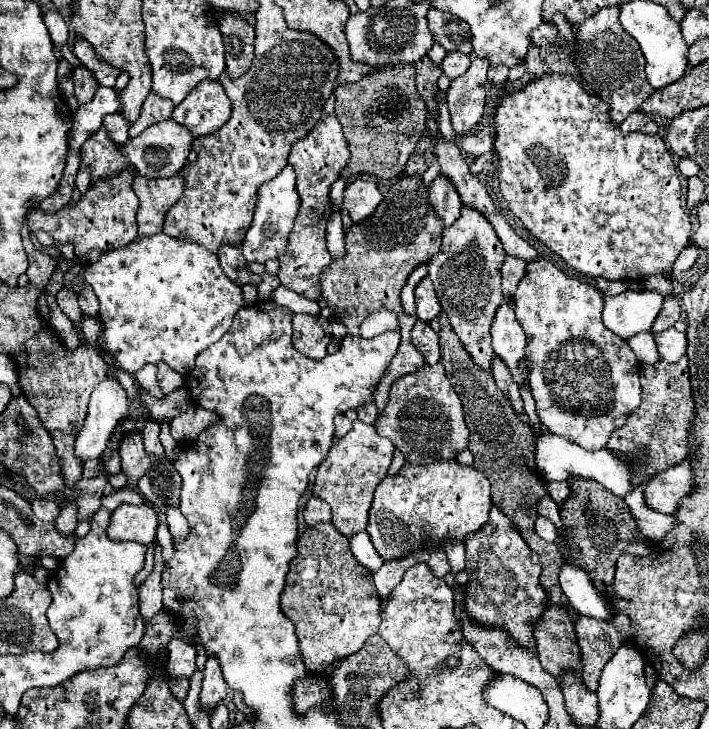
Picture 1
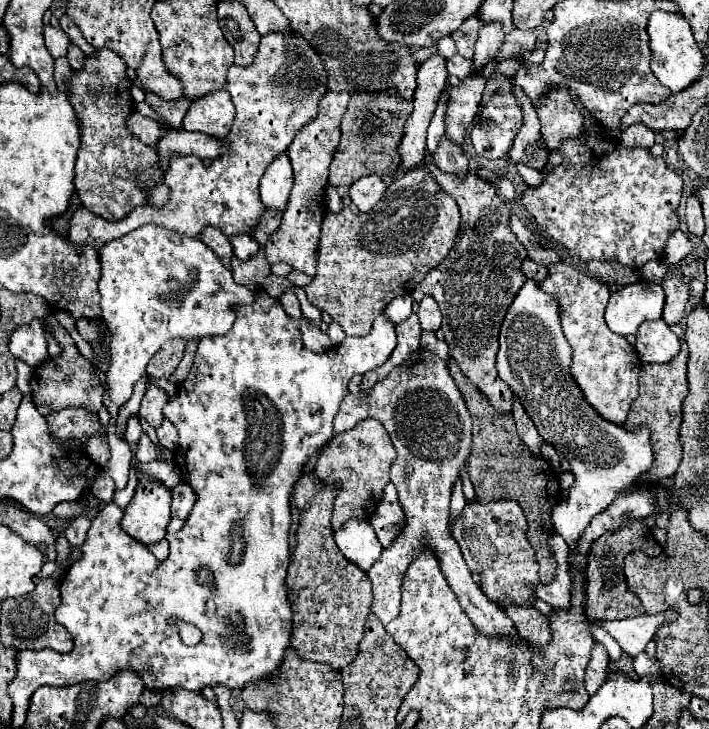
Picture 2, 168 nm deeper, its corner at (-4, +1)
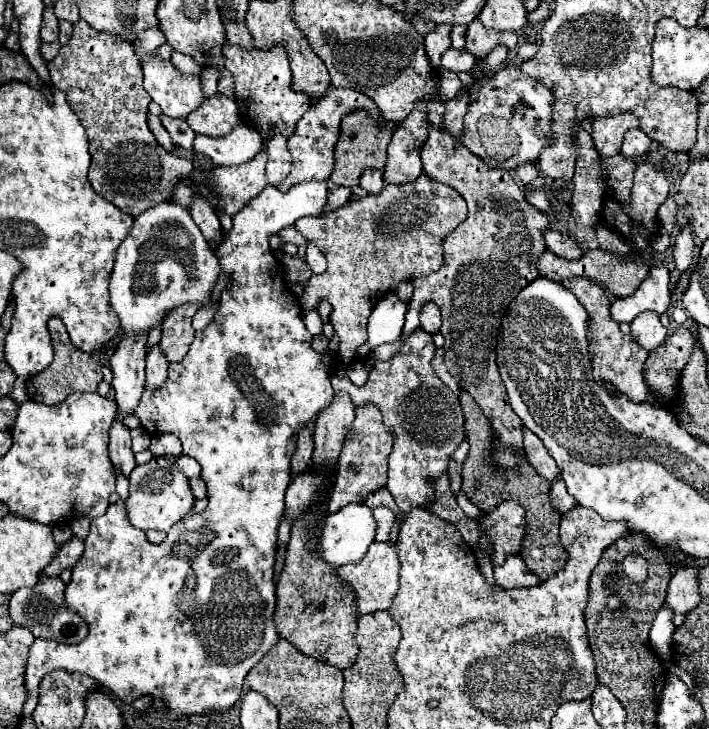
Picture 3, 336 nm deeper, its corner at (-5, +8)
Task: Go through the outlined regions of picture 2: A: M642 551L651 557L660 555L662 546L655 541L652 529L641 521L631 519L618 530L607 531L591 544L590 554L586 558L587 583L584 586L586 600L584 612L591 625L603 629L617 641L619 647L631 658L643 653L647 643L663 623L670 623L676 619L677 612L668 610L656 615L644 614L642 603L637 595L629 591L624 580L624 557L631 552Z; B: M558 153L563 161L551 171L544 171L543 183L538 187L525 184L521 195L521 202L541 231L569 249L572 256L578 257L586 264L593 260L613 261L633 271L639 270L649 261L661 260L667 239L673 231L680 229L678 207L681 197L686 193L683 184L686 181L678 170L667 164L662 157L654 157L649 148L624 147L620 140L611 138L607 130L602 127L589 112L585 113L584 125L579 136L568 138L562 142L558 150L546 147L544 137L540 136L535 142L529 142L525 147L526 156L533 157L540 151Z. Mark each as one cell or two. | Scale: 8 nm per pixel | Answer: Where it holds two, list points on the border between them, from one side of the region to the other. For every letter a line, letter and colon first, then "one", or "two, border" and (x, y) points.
A: two, border (644, 614), (627, 618), (593, 619), (591, 621)
B: one

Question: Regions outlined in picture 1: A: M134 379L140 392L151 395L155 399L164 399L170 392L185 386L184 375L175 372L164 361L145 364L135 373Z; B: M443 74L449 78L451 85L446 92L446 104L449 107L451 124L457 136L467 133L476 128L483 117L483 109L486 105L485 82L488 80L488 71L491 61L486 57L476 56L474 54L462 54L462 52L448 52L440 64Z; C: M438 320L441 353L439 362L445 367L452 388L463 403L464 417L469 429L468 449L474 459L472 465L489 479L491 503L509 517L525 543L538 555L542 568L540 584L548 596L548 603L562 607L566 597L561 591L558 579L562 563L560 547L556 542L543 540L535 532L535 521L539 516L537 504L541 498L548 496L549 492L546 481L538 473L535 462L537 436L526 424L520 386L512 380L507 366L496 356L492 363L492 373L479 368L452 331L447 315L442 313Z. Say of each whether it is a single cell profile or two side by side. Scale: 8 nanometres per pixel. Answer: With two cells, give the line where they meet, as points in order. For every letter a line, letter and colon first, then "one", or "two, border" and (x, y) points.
A: two, border (156, 364), (156, 378), (160, 388), (166, 394)
B: two, border (470, 55), (470, 62), (466, 69), (452, 81)
C: two, border (492, 373), (492, 378), (503, 397), (510, 404), (511, 408), (523, 418)

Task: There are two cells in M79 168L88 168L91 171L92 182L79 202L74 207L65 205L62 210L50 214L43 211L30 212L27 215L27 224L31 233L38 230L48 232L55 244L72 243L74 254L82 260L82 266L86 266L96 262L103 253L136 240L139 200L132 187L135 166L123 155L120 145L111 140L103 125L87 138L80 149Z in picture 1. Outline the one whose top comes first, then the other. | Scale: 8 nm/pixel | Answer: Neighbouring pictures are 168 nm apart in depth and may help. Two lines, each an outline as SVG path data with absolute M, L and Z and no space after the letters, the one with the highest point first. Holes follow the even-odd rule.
M102 126L87 138L80 149L79 168L91 171L91 182L109 180L124 170L136 172L133 163L123 155L120 145L115 144Z
M124 170L109 180L95 181L74 207L65 205L62 210L50 214L43 211L28 213L27 224L30 232L48 232L55 244L72 243L74 254L82 260L82 266L96 262L103 253L111 249L129 244L138 236L136 215L139 200L132 187L134 175L135 172Z

